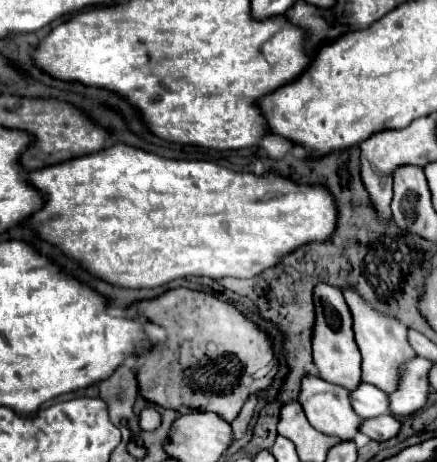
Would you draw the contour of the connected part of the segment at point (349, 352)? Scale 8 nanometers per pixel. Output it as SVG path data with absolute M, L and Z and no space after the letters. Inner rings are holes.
M317 283L313 287L313 305L315 305L315 327L313 327L313 363L323 379L329 383L341 385L349 391L355 391L361 383L361 355L351 329L351 313L343 299L341 289L327 283Z

